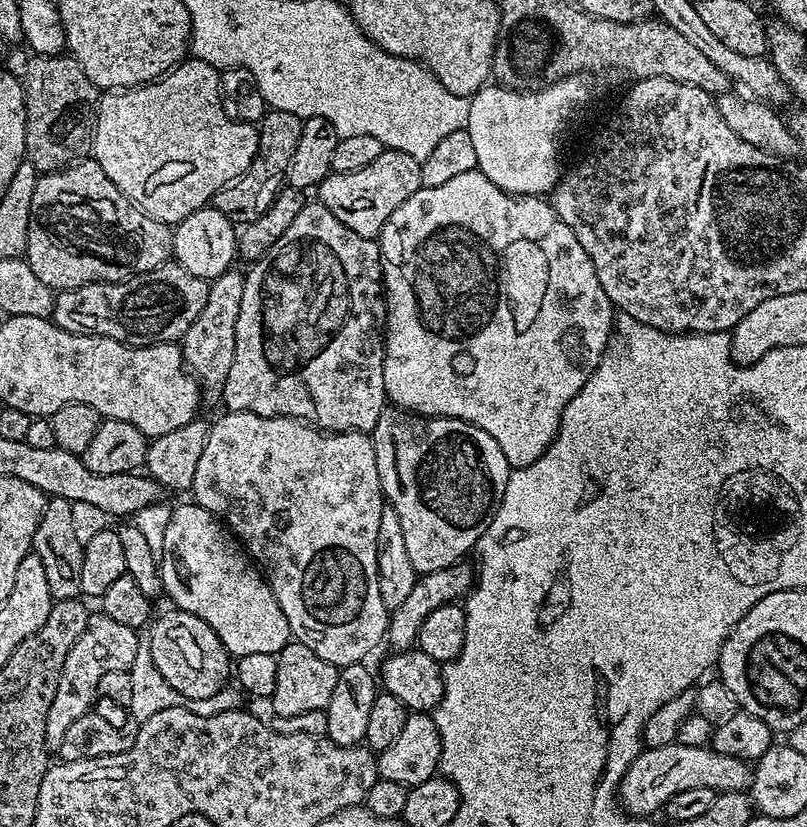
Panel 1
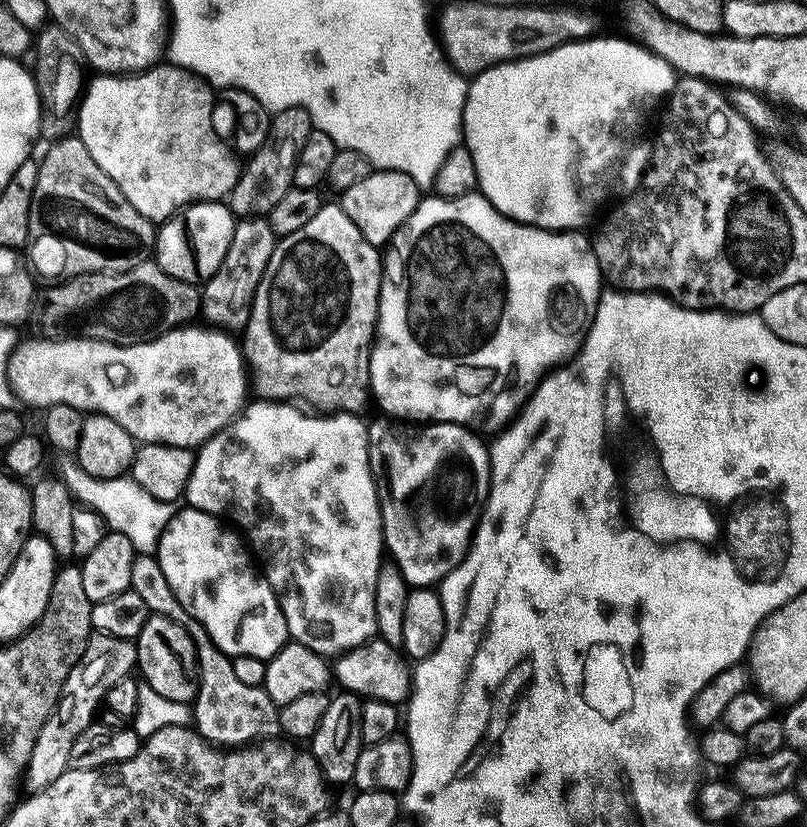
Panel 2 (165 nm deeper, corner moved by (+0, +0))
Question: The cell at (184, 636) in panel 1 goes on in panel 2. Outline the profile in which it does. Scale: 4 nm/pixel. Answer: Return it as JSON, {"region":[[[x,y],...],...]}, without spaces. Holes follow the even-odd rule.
{"region":[[[149,615],[146,626],[137,634],[136,668],[143,683],[154,690],[154,694],[162,694],[162,698],[170,698],[170,702],[191,705],[196,699],[198,687],[198,665],[196,663],[196,647],[178,622],[165,616]]]}

